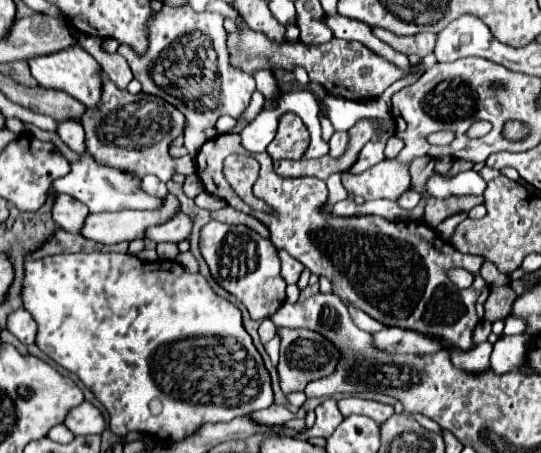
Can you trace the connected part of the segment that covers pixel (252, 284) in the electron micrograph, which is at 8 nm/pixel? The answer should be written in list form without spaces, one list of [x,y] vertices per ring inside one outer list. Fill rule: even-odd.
[[[209,221],[201,227],[199,251],[213,279],[247,307],[251,319],[267,319],[283,305],[287,285],[279,275],[279,259],[275,259],[275,247],[269,239],[243,225]]]

